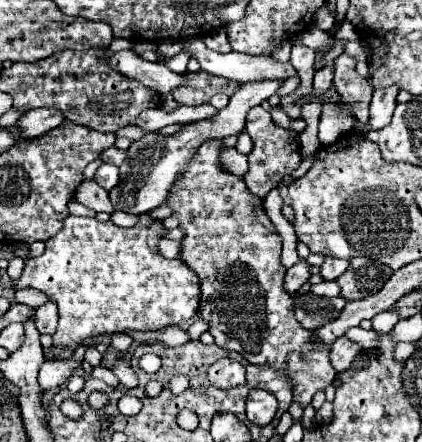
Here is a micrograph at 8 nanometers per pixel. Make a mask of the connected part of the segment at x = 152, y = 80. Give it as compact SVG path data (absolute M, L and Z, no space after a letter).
M106 50L106 56L110 58L112 66L118 66L118 70L122 70L122 74L142 82L144 86L150 86L160 96L170 96L176 88L186 84L186 74L174 74L170 68L158 62L156 64L146 62L138 58L132 50L116 52L116 54L110 54Z

